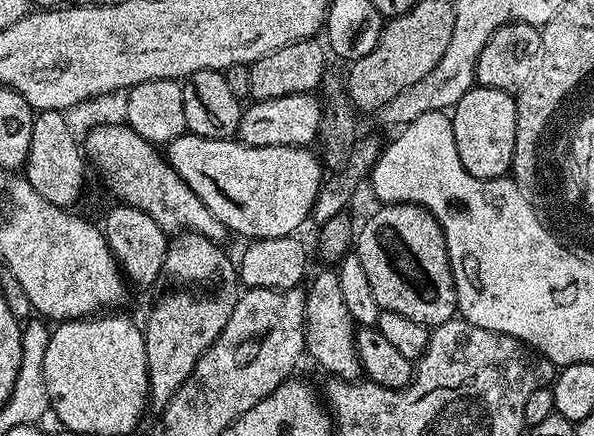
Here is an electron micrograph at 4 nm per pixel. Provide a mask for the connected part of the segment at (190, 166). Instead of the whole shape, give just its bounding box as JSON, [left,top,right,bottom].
[165,134,325,240]

